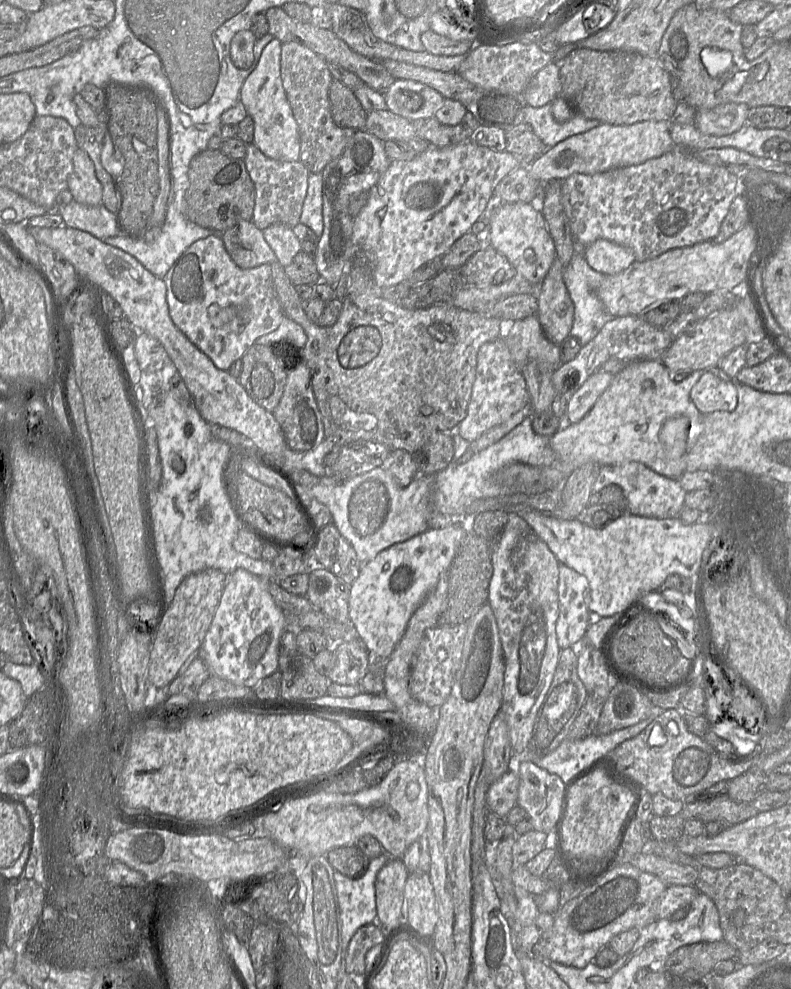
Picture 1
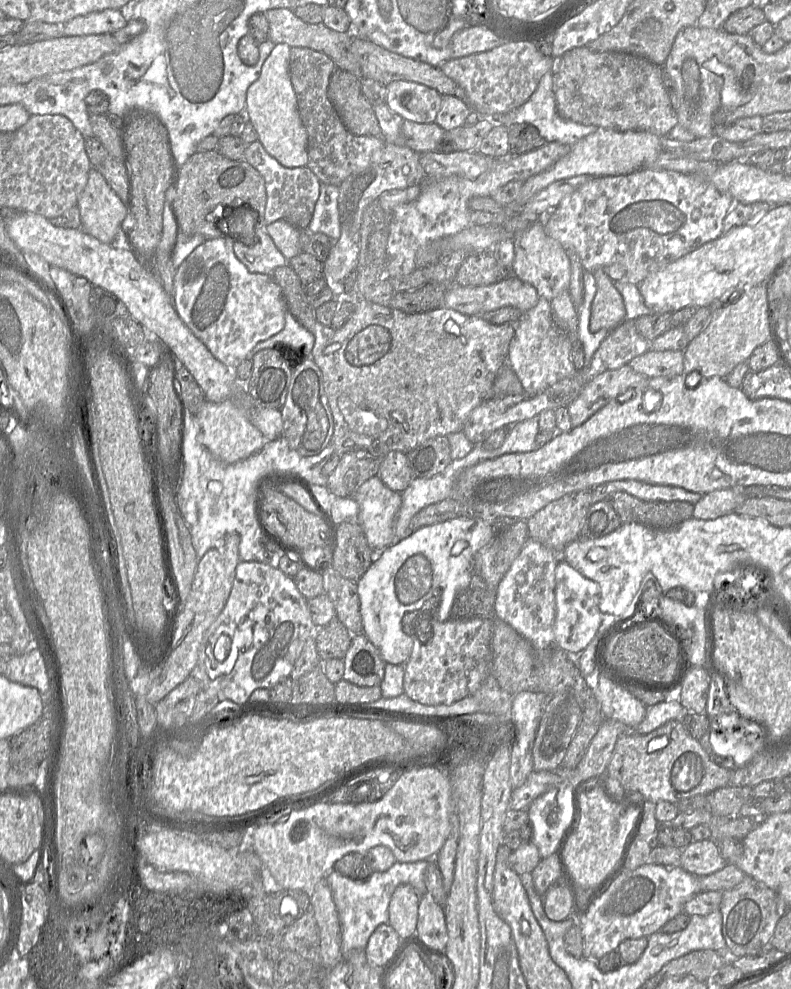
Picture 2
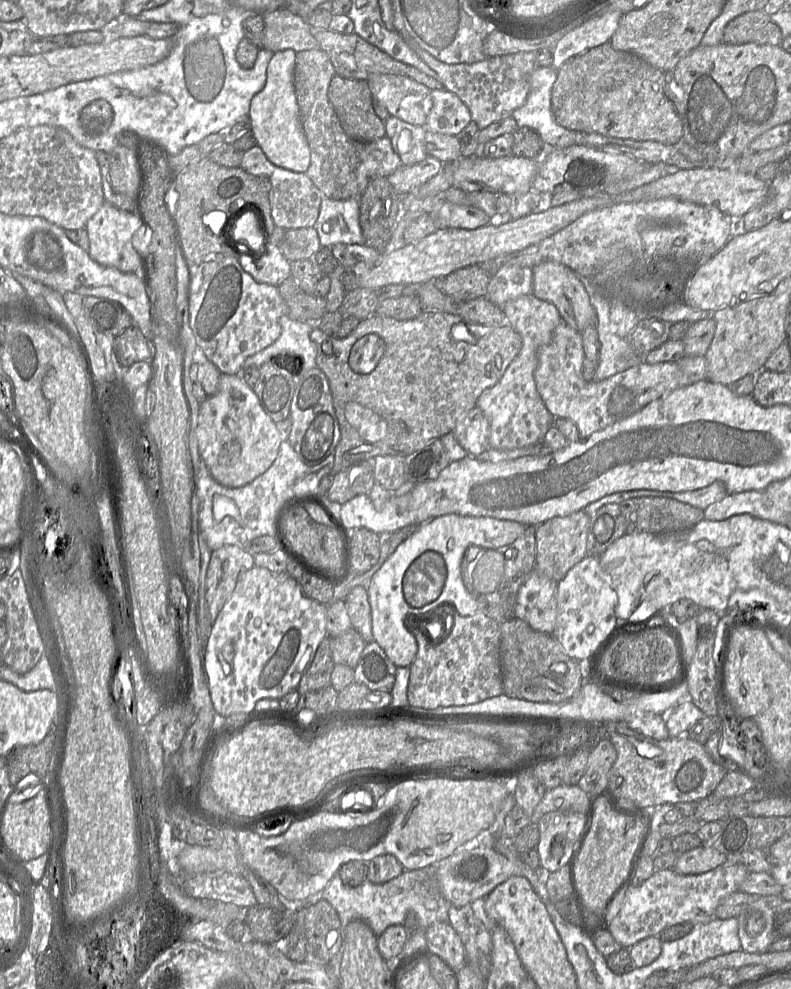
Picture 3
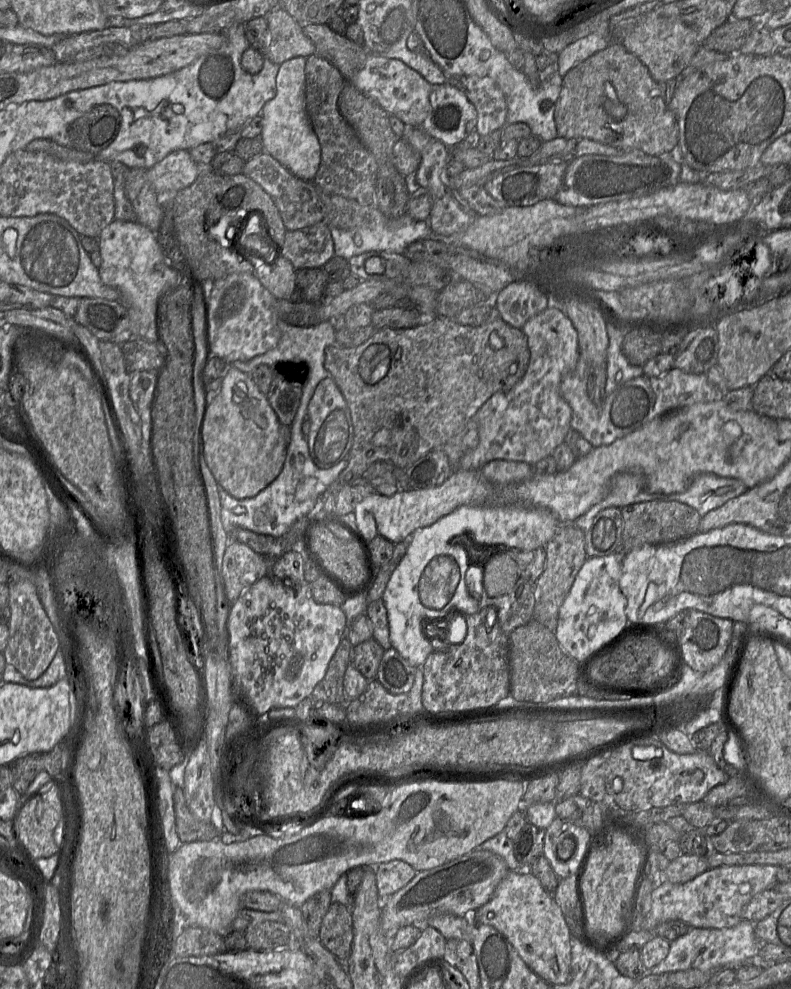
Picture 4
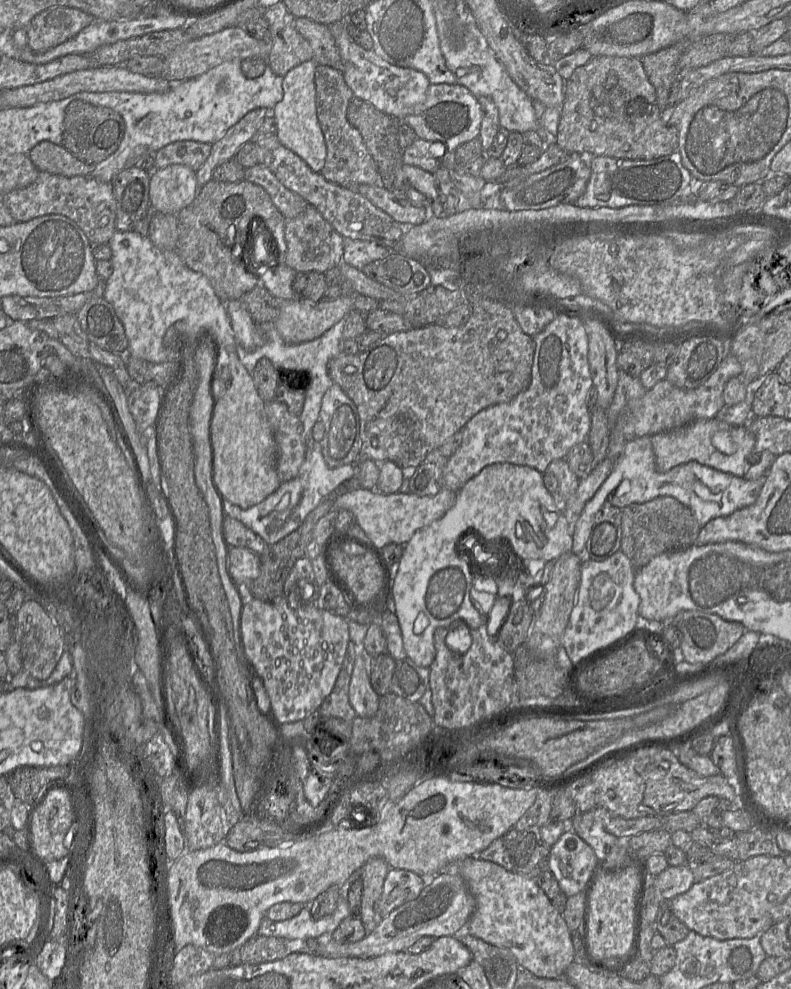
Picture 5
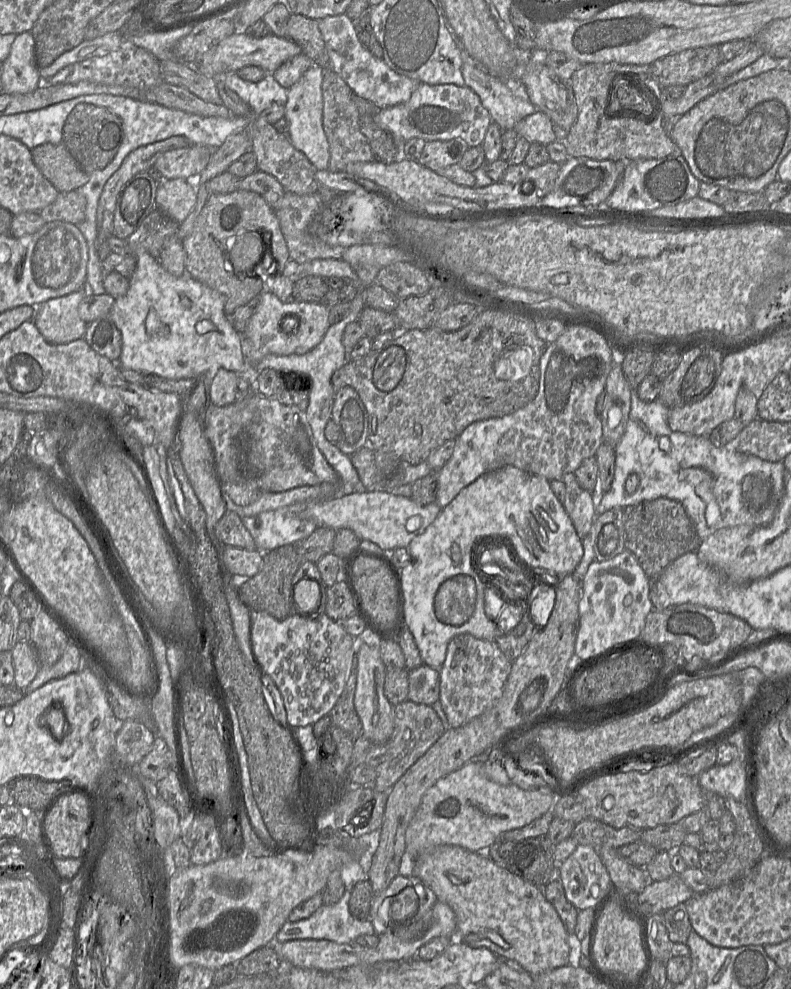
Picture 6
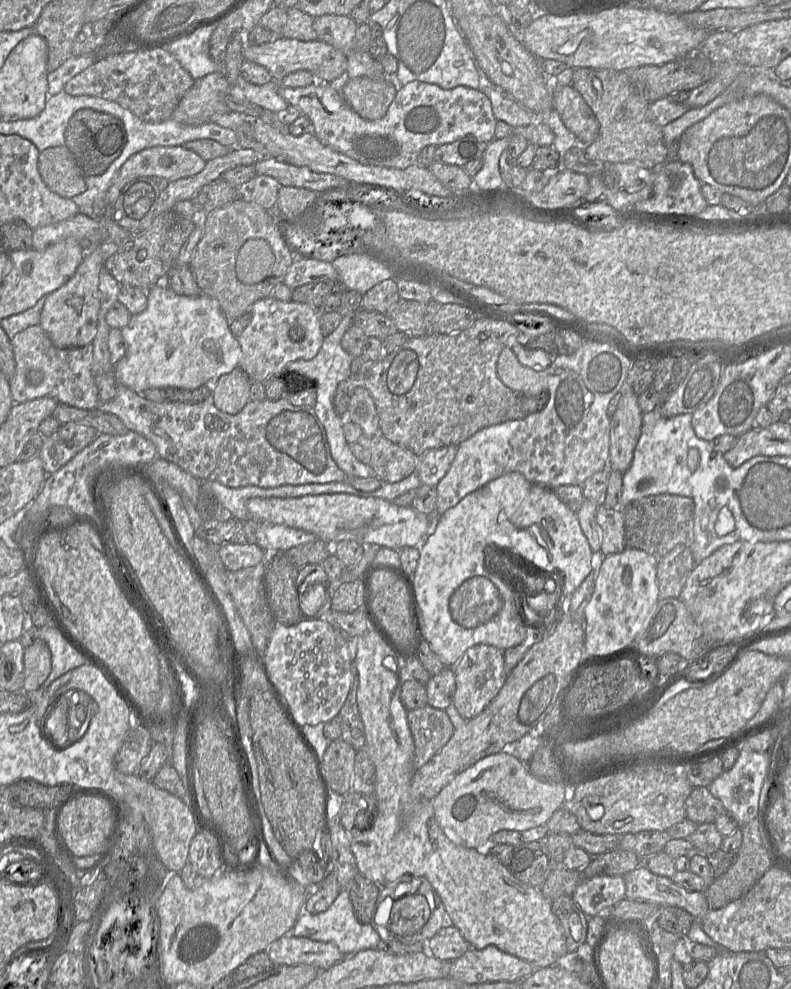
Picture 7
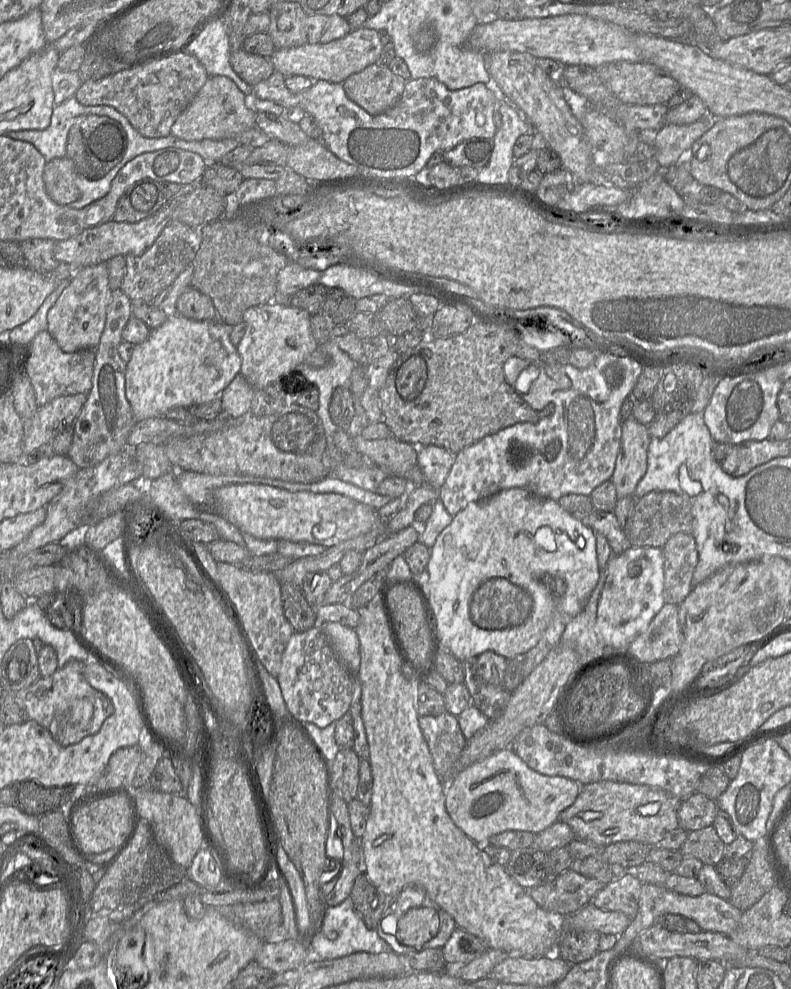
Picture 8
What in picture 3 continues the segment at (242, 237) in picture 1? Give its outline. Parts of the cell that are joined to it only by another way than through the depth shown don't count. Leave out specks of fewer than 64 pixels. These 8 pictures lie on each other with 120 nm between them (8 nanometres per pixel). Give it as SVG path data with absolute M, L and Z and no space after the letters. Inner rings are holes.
M263 233L263 235L266 244L262 254L257 252L241 253L238 250L239 247L232 244L235 247L235 257L255 281L278 286L291 276L290 262L284 257L279 246L266 238L266 234Z

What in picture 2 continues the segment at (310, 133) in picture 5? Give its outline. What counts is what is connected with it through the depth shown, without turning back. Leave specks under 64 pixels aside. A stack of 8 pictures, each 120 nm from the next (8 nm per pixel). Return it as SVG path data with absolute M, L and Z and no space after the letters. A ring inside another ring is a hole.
M278 43L265 60L259 78L247 89L245 116L258 133L265 151L286 168L304 167L308 162L307 132L297 108L296 94L289 76L291 47Z

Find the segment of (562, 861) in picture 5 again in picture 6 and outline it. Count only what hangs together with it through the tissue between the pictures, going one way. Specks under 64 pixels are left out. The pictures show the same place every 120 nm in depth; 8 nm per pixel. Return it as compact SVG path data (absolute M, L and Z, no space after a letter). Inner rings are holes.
M579 844L561 864L559 879L567 900L579 911L597 910L611 895L620 891L614 887L598 852L589 845Z

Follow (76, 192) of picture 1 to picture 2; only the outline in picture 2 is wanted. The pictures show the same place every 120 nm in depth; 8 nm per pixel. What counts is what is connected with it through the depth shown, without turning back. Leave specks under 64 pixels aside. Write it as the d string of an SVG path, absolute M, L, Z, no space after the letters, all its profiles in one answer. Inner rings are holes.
M93 167L77 206L82 229L105 244L115 241L122 222L127 215L131 215L130 206L122 202L100 172Z

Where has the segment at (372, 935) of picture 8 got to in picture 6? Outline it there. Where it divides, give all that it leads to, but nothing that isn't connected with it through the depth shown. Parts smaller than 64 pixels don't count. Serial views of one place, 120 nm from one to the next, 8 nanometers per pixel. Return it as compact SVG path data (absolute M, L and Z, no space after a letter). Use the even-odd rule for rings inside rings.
M346 890L333 905L322 905L310 917L287 921L277 933L273 945L290 940L331 940L341 944L355 943L361 935L373 935L375 929L370 920L355 918L349 910L352 890Z

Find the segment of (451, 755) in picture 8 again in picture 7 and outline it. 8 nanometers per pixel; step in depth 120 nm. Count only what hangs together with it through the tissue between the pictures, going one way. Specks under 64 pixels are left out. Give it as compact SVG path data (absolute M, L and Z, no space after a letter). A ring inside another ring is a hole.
M430 705L408 711L407 720L414 740L413 764L417 770L447 744L455 728L445 710Z

